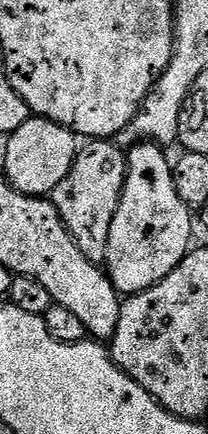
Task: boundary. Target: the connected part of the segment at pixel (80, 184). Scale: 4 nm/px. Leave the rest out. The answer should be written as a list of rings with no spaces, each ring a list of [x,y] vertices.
[[[92,140],[81,145],[76,159],[62,184],[52,191],[50,201],[56,205],[64,227],[82,248],[82,256],[97,264],[107,263],[110,224],[118,212],[122,192],[128,175],[128,160],[125,151],[112,140]]]

